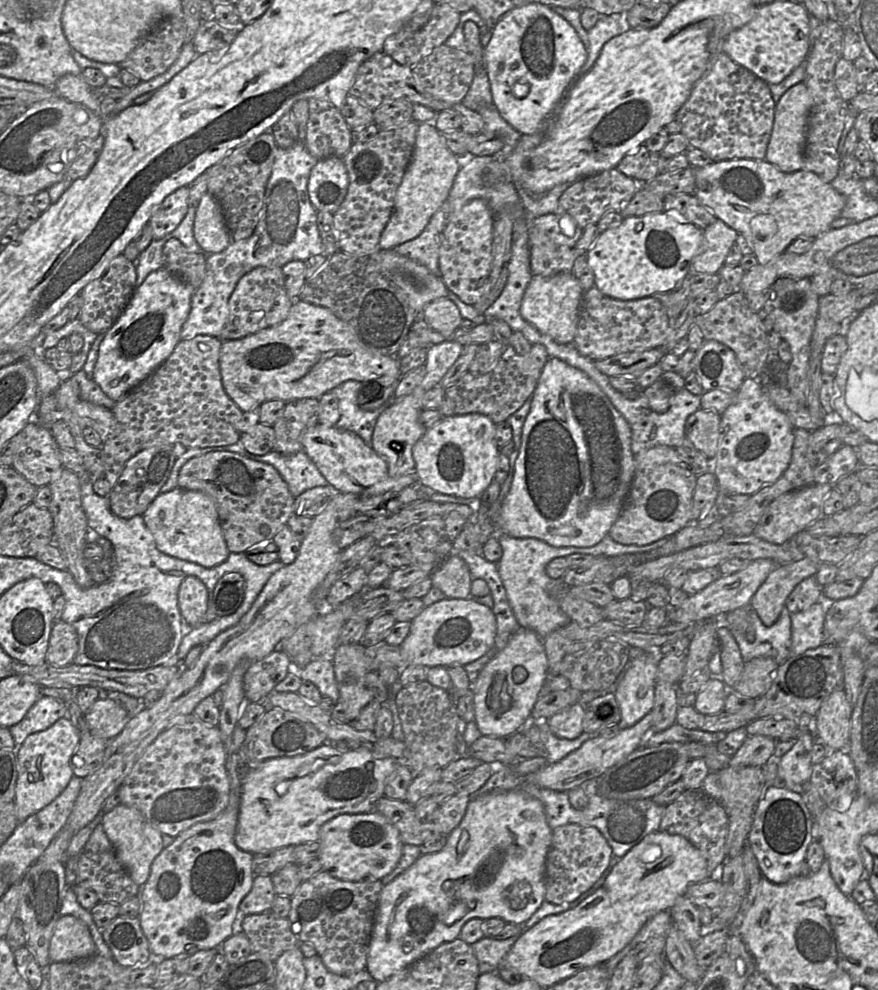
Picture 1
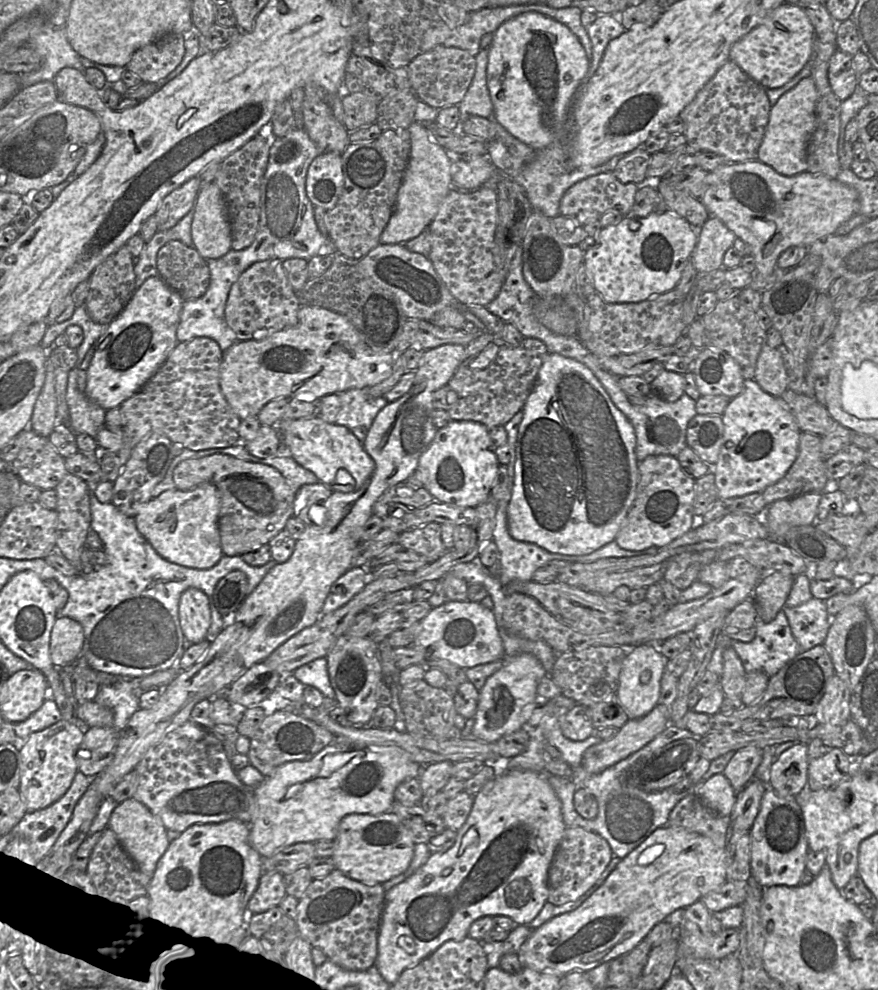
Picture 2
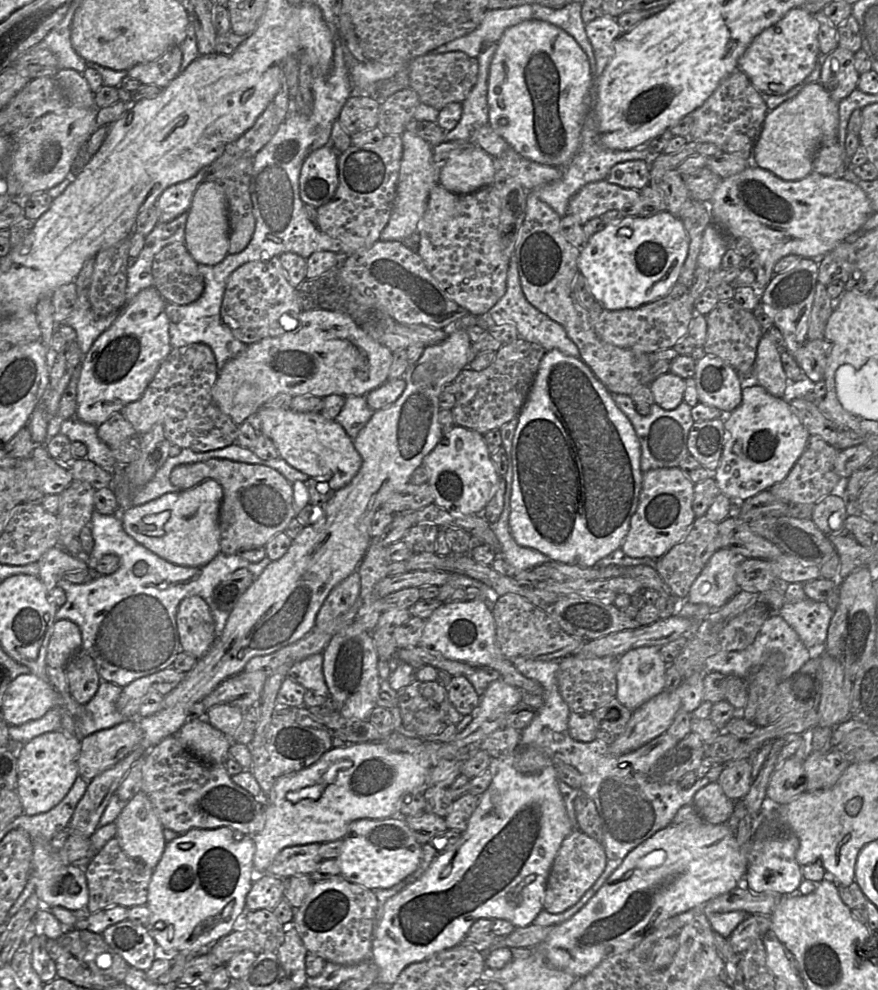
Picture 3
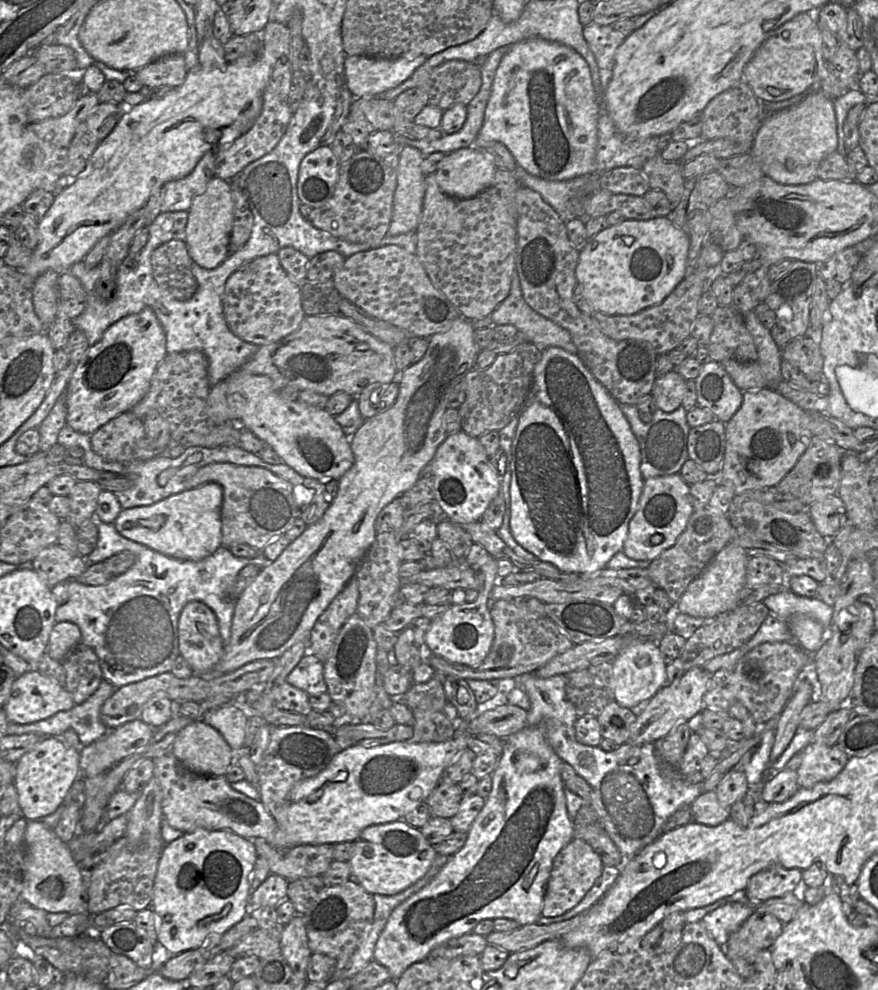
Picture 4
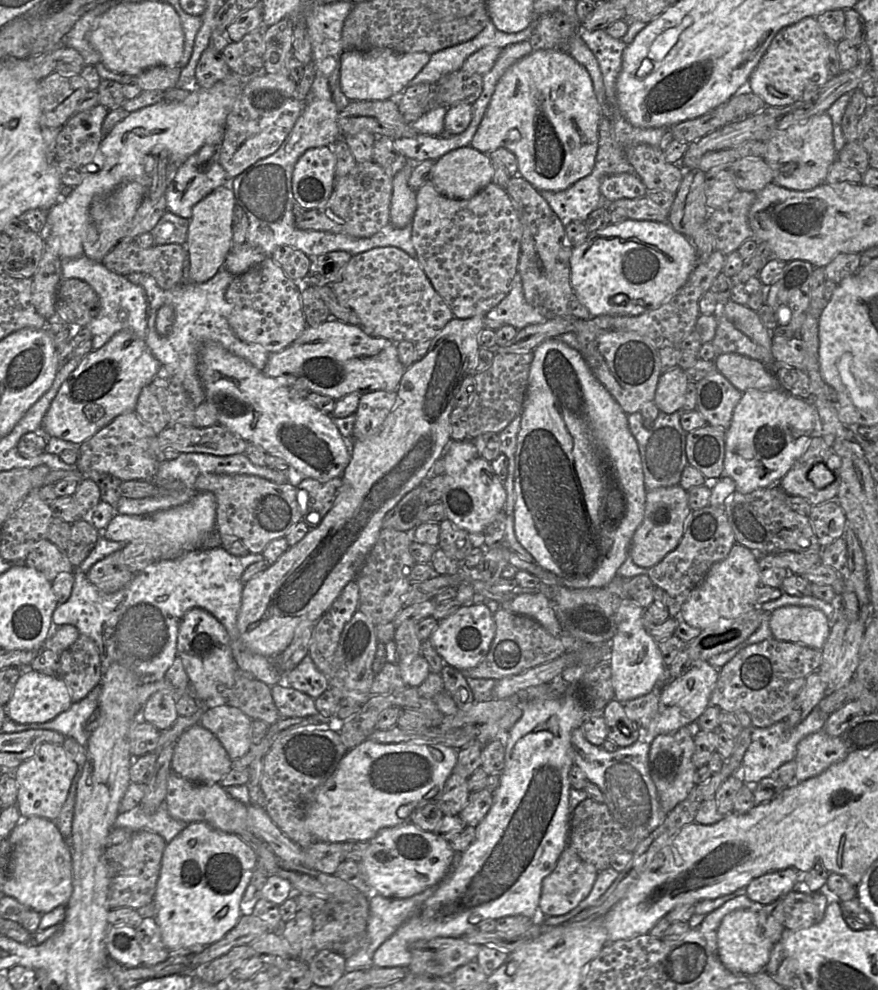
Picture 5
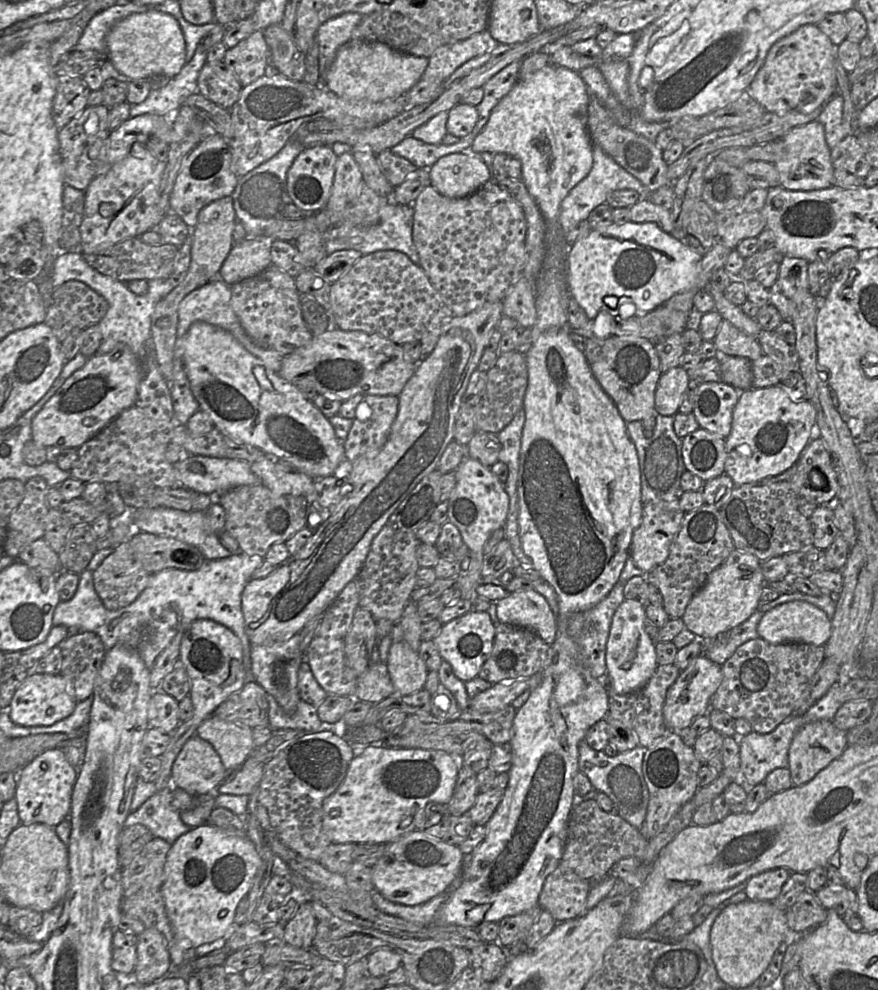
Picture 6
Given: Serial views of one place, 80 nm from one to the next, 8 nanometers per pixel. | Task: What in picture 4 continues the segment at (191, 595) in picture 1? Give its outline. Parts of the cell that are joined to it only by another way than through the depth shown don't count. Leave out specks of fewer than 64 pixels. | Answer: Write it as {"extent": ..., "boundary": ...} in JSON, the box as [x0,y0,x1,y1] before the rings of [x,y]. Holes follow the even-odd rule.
{"extent":[179,601,224,676],"boundary":[[[199,601],[185,605],[179,618],[179,653],[192,668],[193,675],[203,676],[213,671],[224,653],[218,619],[209,606]]]}

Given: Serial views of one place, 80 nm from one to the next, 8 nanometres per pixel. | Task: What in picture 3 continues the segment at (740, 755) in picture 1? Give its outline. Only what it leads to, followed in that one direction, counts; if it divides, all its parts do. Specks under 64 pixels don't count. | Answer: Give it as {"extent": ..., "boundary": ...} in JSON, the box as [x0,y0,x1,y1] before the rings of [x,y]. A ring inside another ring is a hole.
{"extent":[717,758,752,800],"boundary":[[[751,758],[732,760],[725,764],[717,782],[728,798],[742,800],[752,783],[751,772]]]}

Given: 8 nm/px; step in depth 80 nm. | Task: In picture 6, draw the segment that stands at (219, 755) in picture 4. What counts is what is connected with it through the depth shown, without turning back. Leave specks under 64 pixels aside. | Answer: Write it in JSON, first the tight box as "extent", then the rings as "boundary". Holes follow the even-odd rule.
{"extent":[171,734,226,796],"boundary":[[[197,734],[193,735],[184,744],[171,770],[171,785],[186,791],[192,796],[215,793],[225,779],[226,769],[220,756],[209,742],[201,739]]]}

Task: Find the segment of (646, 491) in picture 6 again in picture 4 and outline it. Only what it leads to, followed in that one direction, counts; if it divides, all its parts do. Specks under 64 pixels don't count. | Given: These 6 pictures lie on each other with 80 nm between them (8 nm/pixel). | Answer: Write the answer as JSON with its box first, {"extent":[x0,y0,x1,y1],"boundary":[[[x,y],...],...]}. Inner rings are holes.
{"extent":[619,403,690,480],"boundary":[[[619,403],[623,415],[630,423],[631,430],[637,438],[641,452],[640,471],[644,480],[657,477],[668,476],[679,473],[681,467],[688,457],[687,441],[690,426],[687,423],[687,411],[681,405],[675,411],[666,413],[657,409],[649,423],[640,420],[639,410],[636,405]]]}

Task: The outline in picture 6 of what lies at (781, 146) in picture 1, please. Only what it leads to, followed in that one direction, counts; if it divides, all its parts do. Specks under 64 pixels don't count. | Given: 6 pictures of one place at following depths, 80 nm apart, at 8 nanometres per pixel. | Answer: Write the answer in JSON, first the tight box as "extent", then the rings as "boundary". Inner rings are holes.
{"extent":[774,120,834,191],"boundary":[[[817,120],[791,129],[781,140],[784,143],[784,157],[774,163],[780,177],[780,185],[788,190],[812,191],[834,186],[834,167],[831,149],[825,140],[824,126]]]}

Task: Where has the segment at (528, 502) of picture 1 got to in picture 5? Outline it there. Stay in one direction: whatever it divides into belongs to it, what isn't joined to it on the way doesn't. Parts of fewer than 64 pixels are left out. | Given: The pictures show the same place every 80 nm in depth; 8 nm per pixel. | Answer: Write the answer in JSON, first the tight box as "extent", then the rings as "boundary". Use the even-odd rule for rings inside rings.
{"extent":[514,338,646,589],"boundary":[[[550,338],[539,344],[533,353],[514,455],[515,535],[537,564],[558,577],[559,585],[570,589],[605,587],[617,575],[617,570],[628,557],[633,534],[644,516],[646,489],[638,444],[629,429],[627,414],[597,380],[579,350],[569,347],[558,338]]]}

